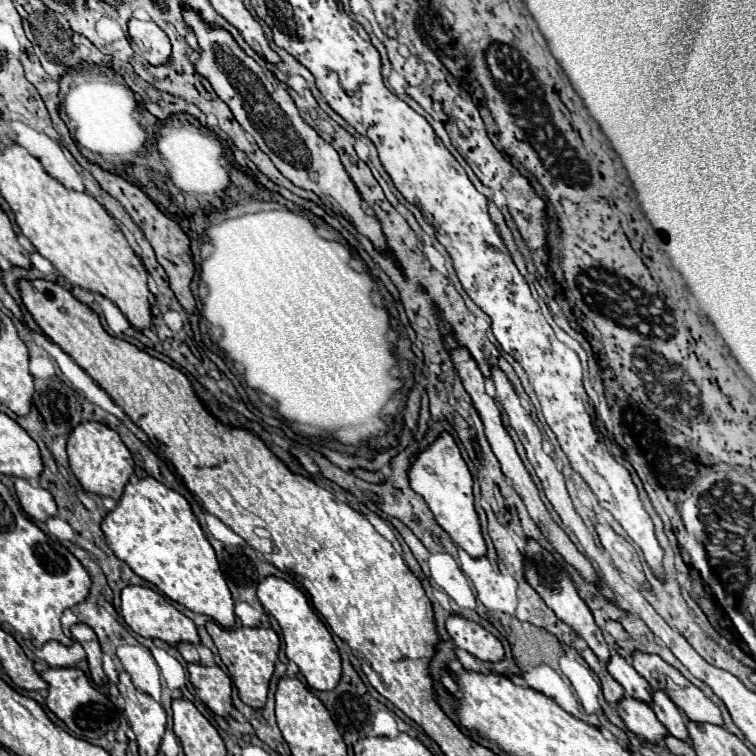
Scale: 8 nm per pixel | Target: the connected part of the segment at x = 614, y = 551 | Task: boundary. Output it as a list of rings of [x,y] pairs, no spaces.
[[[596,522],[596,532],[598,532],[598,538],[604,546],[604,550],[612,556],[612,562],[614,566],[628,574],[634,582],[642,584],[644,588],[648,588],[646,584],[646,578],[644,578],[644,572],[642,572],[642,564],[640,564],[640,558],[636,554],[636,550],[632,548],[630,542],[626,542],[622,536],[618,536],[610,526],[602,524],[602,522]]]

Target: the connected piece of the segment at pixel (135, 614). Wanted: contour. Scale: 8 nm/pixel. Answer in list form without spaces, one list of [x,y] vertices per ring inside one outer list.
[[[126,586],[122,590],[122,618],[126,620],[126,624],[140,636],[144,638],[156,638],[156,640],[164,640],[170,646],[178,646],[180,642],[190,642],[194,646],[200,644],[198,632],[194,622],[184,616],[180,610],[176,610],[162,594],[154,592],[152,588],[144,588],[144,586]]]

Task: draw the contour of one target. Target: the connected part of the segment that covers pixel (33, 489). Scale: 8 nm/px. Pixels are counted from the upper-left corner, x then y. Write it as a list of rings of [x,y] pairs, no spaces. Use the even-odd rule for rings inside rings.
[[[14,478],[14,488],[16,488],[16,496],[22,504],[22,508],[26,510],[26,514],[30,514],[34,520],[46,520],[50,516],[56,514],[56,504],[54,498],[50,496],[50,492],[46,492],[40,486],[32,486],[28,480],[24,478]]]

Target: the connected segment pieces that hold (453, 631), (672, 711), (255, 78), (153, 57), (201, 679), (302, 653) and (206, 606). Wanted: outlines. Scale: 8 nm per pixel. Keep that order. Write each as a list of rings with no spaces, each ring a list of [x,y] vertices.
[[[450,616],[446,620],[446,628],[448,628],[448,634],[452,636],[454,644],[458,648],[470,652],[478,660],[486,660],[486,662],[504,660],[504,648],[500,644],[500,640],[494,634],[490,634],[488,630],[484,630],[480,624],[466,620],[462,616]]]
[[[652,690],[652,702],[650,702],[654,714],[658,720],[668,728],[668,732],[680,740],[690,742],[688,732],[686,732],[686,720],[680,708],[662,692],[662,690]]]
[[[186,4],[182,8],[182,18],[186,26],[194,32],[200,54],[194,62],[194,68],[200,76],[204,76],[216,96],[228,104],[232,110],[236,122],[242,126],[244,132],[248,132],[260,150],[268,154],[268,158],[274,162],[274,166],[296,186],[312,190],[320,196],[320,200],[332,208],[336,214],[342,214],[346,220],[350,220],[356,230],[364,236],[368,236],[378,250],[384,248],[384,236],[380,230],[380,224],[376,218],[368,218],[362,212],[362,198],[352,184],[350,176],[346,174],[338,152],[318,136],[318,132],[308,126],[300,114],[298,108],[288,94],[286,86],[276,78],[276,88],[274,88],[274,74],[260,66],[254,58],[250,58],[238,42],[232,38],[232,34],[220,26],[214,26],[206,20],[202,20],[200,12],[194,8],[188,8]]]
[[[130,18],[128,34],[150,64],[164,64],[170,58],[170,40],[152,20]]]
[[[188,664],[190,682],[196,688],[200,700],[218,716],[228,718],[232,712],[232,680],[216,664],[196,666]]]
[[[268,576],[258,586],[258,598],[260,598],[264,610],[270,612],[278,620],[278,624],[282,628],[282,638],[286,644],[286,648],[284,648],[286,656],[290,662],[298,664],[308,686],[314,690],[334,690],[342,676],[342,660],[340,660],[338,648],[332,640],[332,634],[328,632],[324,622],[318,618],[318,614],[312,610],[306,594],[288,580]]]
[[[152,476],[128,482],[118,506],[104,518],[102,530],[114,554],[170,600],[196,614],[214,618],[224,628],[234,626],[236,614],[232,594],[222,576],[214,548],[184,496],[166,488]]]

